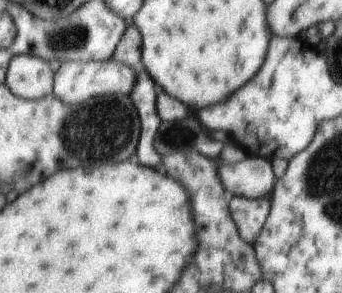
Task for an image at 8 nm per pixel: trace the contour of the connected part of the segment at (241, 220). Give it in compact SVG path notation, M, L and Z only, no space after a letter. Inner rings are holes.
M235 195L230 198L233 216L241 229L242 237L252 245L255 245L261 236L265 221L269 217L272 198L270 195L262 196L258 199Z

